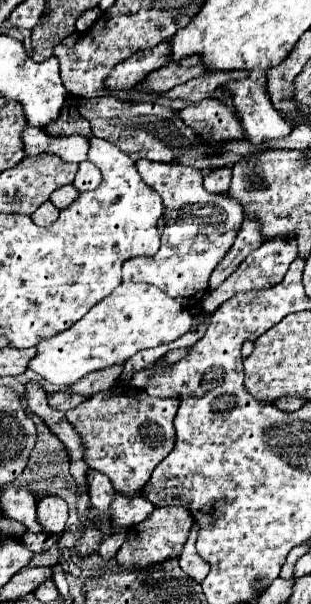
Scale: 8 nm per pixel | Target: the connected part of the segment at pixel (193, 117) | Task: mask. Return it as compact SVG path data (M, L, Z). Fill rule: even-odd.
M205 99L179 111L181 119L199 131L201 139L209 145L221 145L239 137L245 137L237 115L217 99Z

